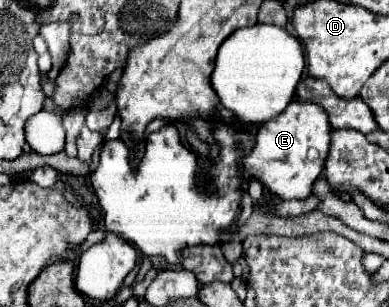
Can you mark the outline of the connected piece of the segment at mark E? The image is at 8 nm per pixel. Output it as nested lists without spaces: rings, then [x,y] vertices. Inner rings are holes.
[[[296,99],[288,103],[288,107],[276,117],[264,123],[256,135],[256,143],[250,153],[244,155],[242,165],[264,185],[270,195],[278,199],[298,199],[304,201],[312,193],[314,181],[320,177],[324,169],[324,161],[330,149],[330,125],[328,115],[316,103],[298,103]]]

